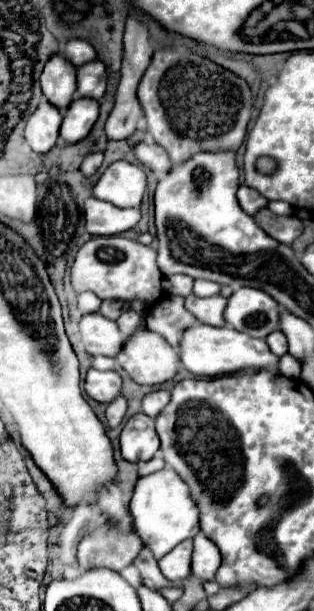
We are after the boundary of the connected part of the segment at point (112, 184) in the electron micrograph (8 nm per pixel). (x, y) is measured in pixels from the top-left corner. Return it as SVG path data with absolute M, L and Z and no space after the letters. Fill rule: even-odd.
M114 161L96 181L92 195L116 207L140 207L146 191L146 175L128 161Z

